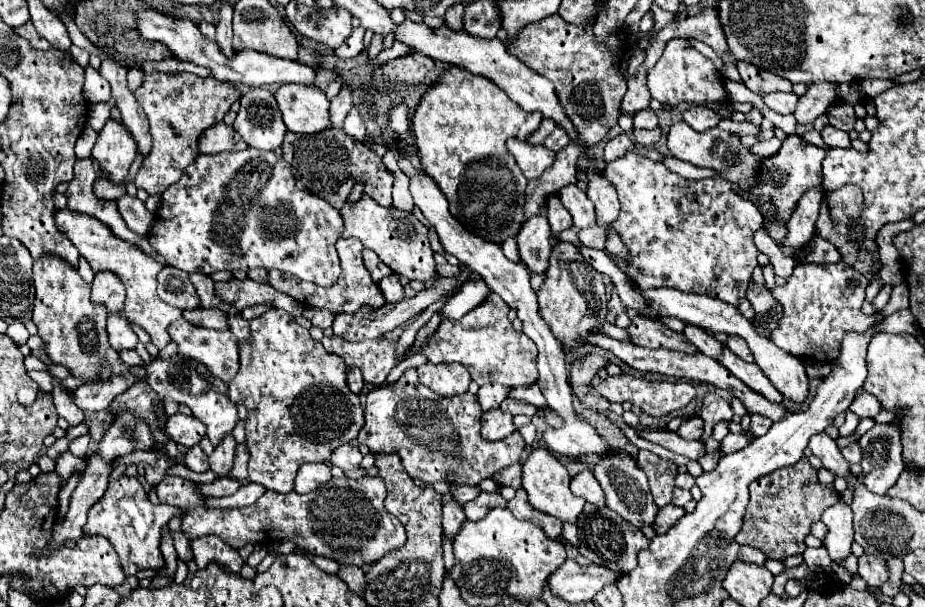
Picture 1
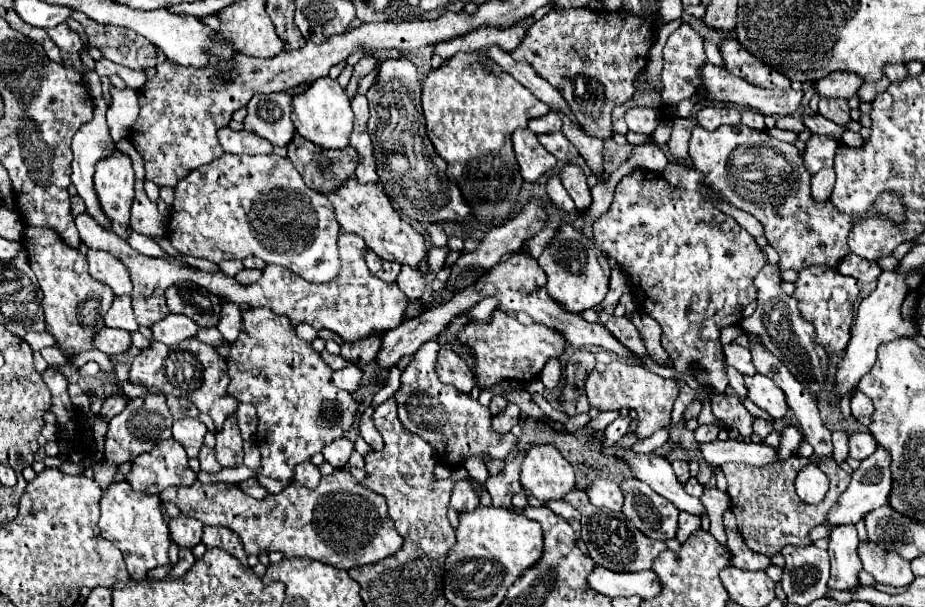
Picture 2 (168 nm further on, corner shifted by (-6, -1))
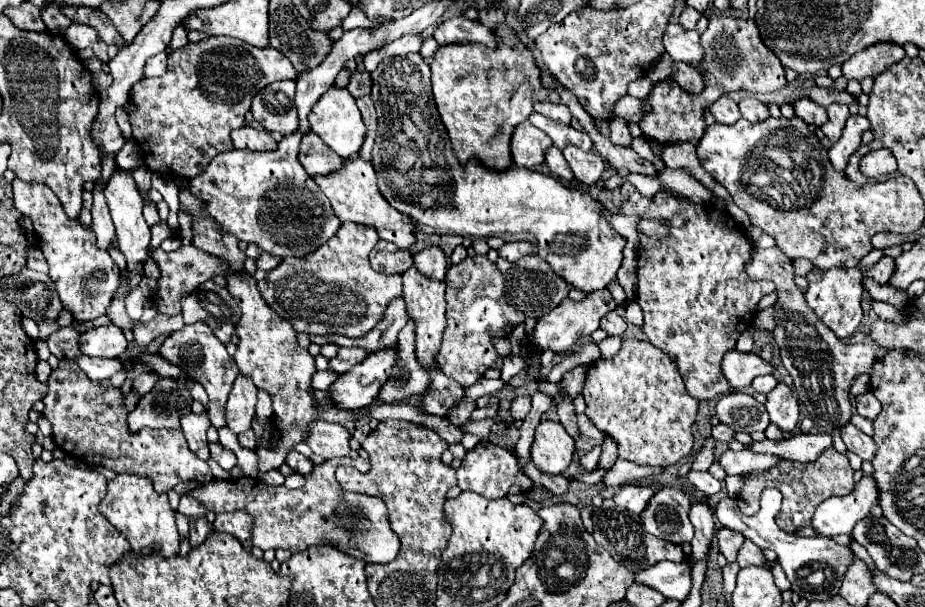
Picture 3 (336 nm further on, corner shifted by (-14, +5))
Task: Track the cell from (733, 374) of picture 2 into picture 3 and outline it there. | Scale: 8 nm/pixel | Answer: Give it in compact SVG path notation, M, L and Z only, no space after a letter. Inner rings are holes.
M760 375L760 377L754 377L752 379L752 385L750 385L754 391L758 391L758 393L770 393L770 389L774 389L776 387L776 379L774 379L774 375Z

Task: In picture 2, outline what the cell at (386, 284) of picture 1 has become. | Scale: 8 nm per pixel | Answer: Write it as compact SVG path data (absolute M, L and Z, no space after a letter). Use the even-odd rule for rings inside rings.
M404 265L396 283L406 293L406 297L410 297L410 299L412 297L422 297L424 289L426 289L426 273L422 269L412 269L412 267Z

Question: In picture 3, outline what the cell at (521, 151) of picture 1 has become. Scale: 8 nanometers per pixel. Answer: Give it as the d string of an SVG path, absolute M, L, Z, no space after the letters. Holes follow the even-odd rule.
M524 121L516 127L512 135L512 157L518 167L534 169L544 163L546 151L552 145L546 133L536 129L530 121Z

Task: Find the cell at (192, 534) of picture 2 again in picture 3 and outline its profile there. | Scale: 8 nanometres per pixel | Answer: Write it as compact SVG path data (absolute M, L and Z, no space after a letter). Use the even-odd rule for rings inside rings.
M182 495L180 505L178 505L178 513L182 513L182 515L188 517L188 519L194 519L194 517L204 517L204 515L206 515L206 509L204 509L204 505L200 505L196 499Z

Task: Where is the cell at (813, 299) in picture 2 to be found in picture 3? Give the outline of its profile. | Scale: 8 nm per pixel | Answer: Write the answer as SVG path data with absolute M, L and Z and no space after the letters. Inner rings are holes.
M814 267L808 275L808 291L806 291L806 301L808 305L814 309L814 313L836 333L838 339L848 339L856 333L864 311L862 311L862 295L864 295L864 287L862 287L862 273L858 267L854 269L818 269Z

